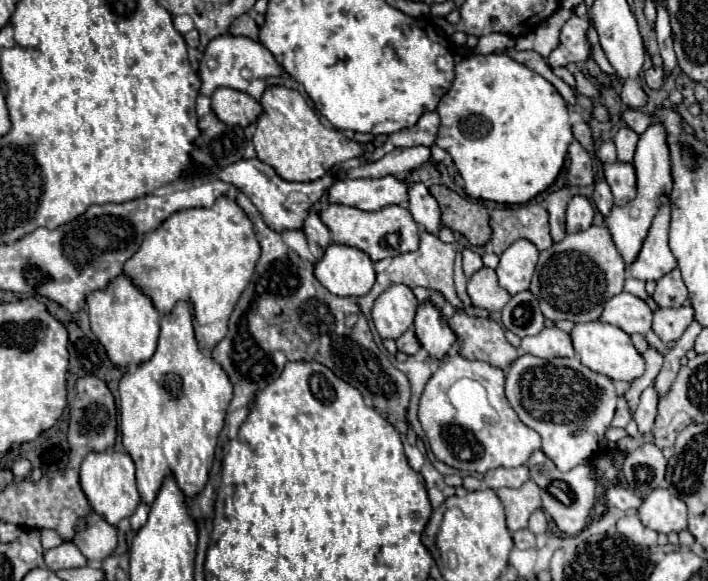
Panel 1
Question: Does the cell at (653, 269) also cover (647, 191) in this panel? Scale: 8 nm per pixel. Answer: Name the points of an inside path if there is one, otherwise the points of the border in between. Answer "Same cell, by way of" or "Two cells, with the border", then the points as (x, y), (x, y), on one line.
Two cells, with the border (627, 266), (630, 266), (638, 257), (642, 243), (650, 230), (650, 225), (658, 209), (663, 204), (669, 204)

